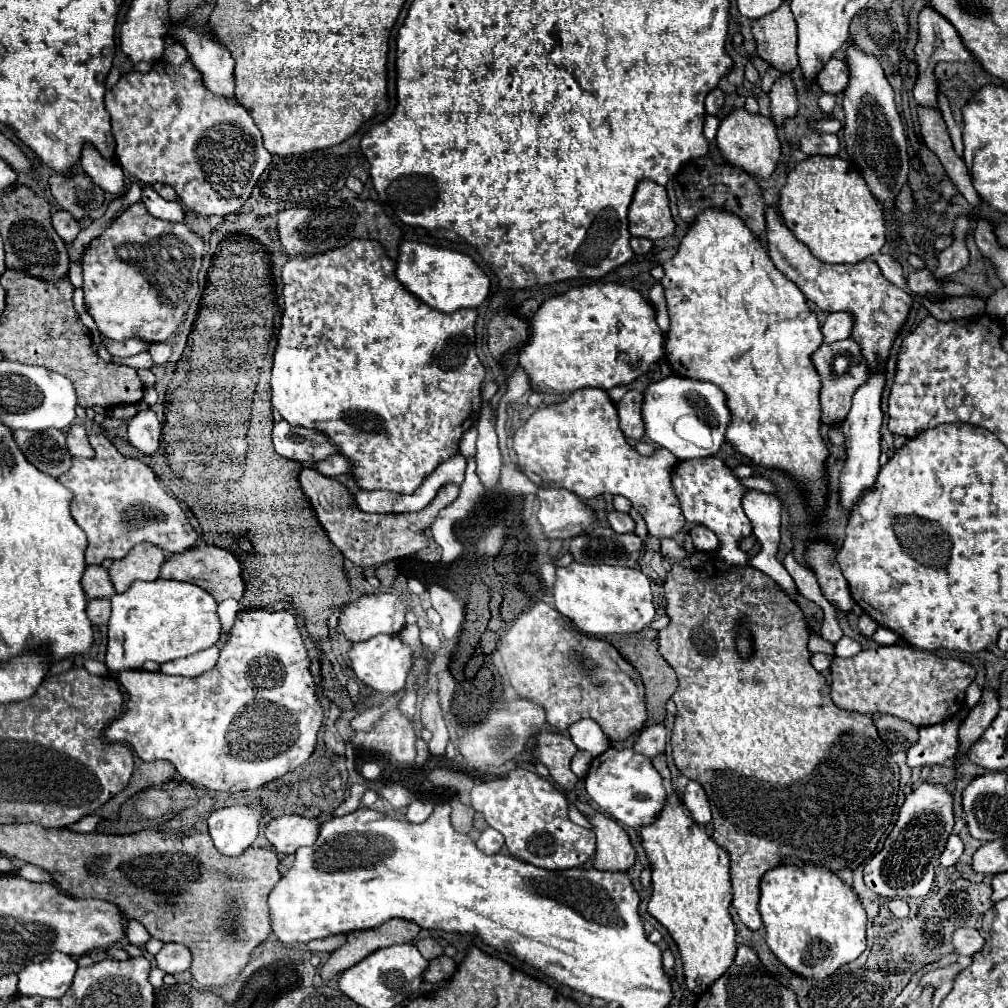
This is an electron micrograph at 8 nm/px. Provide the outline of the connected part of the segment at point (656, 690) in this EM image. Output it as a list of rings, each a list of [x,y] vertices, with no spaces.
[[[645,627],[643,631],[635,633],[633,637],[625,637],[625,639],[623,639],[623,635],[613,635],[613,637],[607,637],[607,641],[609,641],[613,647],[617,647],[619,653],[621,653],[623,657],[627,657],[627,661],[641,673],[641,679],[643,679],[643,685],[645,685],[647,711],[649,711],[647,725],[655,725],[655,723],[665,721],[665,717],[667,717],[665,705],[667,705],[667,701],[671,699],[671,695],[675,693],[677,679],[675,679],[673,669],[667,665],[667,661],[663,661],[663,657],[661,657],[659,651],[657,651],[657,631],[651,629],[651,627]]]

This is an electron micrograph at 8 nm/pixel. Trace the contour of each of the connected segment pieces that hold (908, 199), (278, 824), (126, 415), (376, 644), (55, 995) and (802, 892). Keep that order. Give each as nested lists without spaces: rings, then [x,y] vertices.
[[[905,185],[905,189],[901,189],[901,193],[897,197],[897,209],[901,213],[911,213],[913,207],[915,205],[913,205],[913,197],[911,197],[911,189],[909,189],[909,185]]]
[[[283,815],[273,819],[267,829],[267,841],[279,853],[295,853],[299,847],[309,847],[317,841],[321,823],[315,817],[301,817],[301,815]]]
[[[119,405],[119,407],[111,409],[109,415],[115,417],[115,419],[125,419],[125,421],[129,421],[131,417],[137,415],[137,407],[135,407],[135,405]]]
[[[377,635],[365,643],[357,643],[351,645],[349,651],[349,659],[353,663],[353,671],[355,675],[369,685],[373,691],[383,693],[383,695],[391,695],[391,693],[399,693],[401,689],[405,689],[407,683],[407,671],[411,665],[411,657],[409,657],[409,647],[401,641],[399,635]]]
[[[51,953],[41,963],[27,965],[19,973],[17,995],[39,995],[45,999],[59,999],[69,989],[75,971],[75,959],[65,953]]]
[[[815,863],[779,865],[769,869],[761,879],[761,901],[759,911],[765,925],[765,941],[775,957],[791,971],[803,977],[829,977],[841,965],[855,961],[865,951],[865,925],[867,915],[859,901],[859,895],[843,883],[831,869]]]

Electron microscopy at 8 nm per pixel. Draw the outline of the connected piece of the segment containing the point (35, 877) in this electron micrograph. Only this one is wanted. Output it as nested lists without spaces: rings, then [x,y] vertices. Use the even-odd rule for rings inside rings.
[[[25,865],[17,871],[21,877],[25,877],[27,881],[37,881],[37,883],[53,883],[53,875],[47,873],[45,869],[37,867],[37,865]]]

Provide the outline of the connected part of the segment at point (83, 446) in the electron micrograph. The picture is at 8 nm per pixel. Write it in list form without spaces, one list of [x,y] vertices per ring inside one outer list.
[[[73,425],[67,431],[67,447],[69,447],[71,455],[77,455],[77,457],[95,457],[95,451],[93,451],[93,447],[89,443],[89,435],[87,435],[83,425]]]

